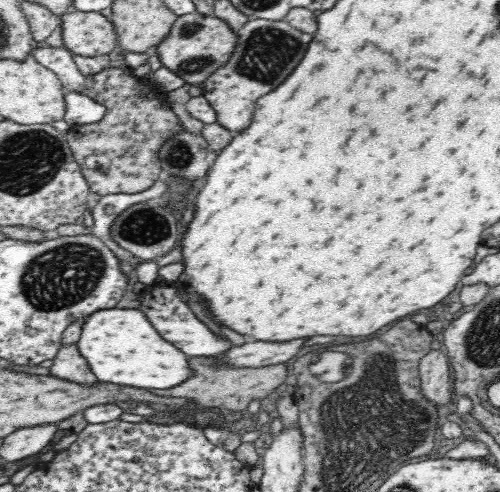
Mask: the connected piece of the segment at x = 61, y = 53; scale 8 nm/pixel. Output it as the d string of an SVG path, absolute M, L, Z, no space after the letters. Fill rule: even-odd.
M41 43L32 53L37 63L59 77L65 91L83 94L86 76L78 70L73 59L74 54L66 47L54 47Z

